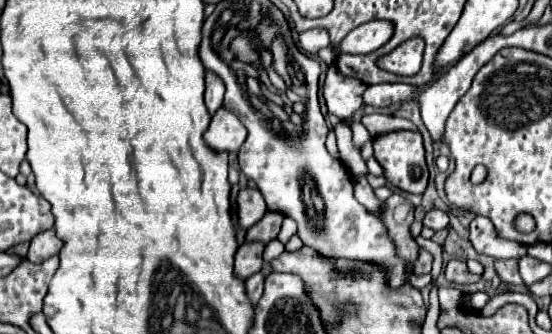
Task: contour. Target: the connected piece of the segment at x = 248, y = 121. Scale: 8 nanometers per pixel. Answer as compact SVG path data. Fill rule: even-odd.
M211 16L203 22L203 40L199 46L199 56L203 60L203 66L211 72L215 72L223 82L225 82L225 100L223 106L231 110L233 114L239 116L243 126L247 128L247 140L243 142L239 150L239 166L241 172L257 184L261 190L267 208L269 210L281 210L285 216L293 218L297 222L297 234L303 240L303 244L315 248L323 256L337 256L337 258L355 258L355 260L369 260L369 262L379 262L385 264L391 272L389 284L393 288L399 288L405 280L405 262L397 258L395 246L387 236L387 228L375 218L365 206L361 206L355 196L353 196L353 186L351 186L351 176L349 170L335 158L325 148L327 140L327 124L325 118L319 110L317 102L317 80L321 74L319 62L309 56L299 54L292 55L294 61L301 66L305 72L305 82L307 82L307 102L305 102L305 136L299 140L285 140L277 134L273 134L267 124L255 114L251 108L249 100L243 96L243 87L238 82L235 72L231 67L221 60L219 53L211 46ZM309 174L313 184L315 184L315 194L309 192L305 194L301 188L303 176Z

